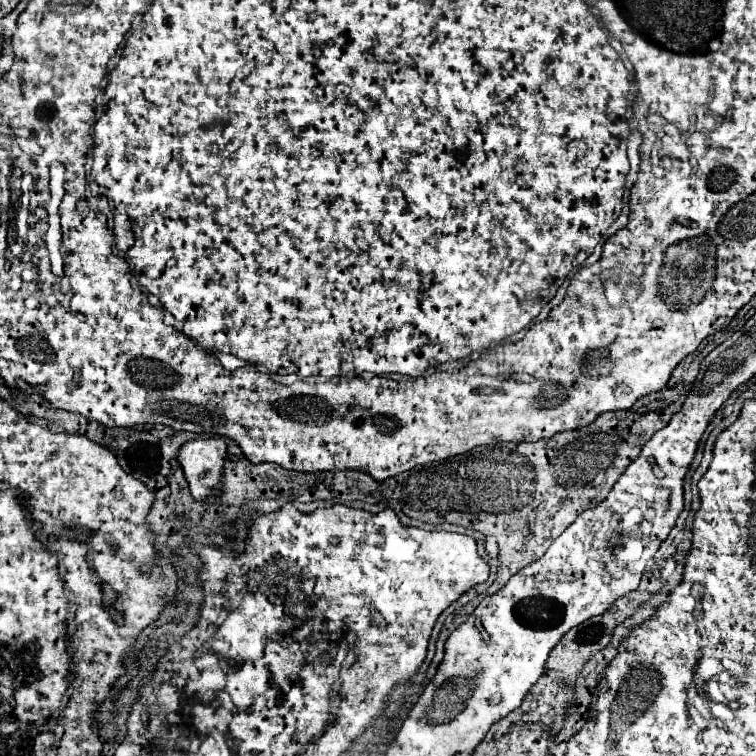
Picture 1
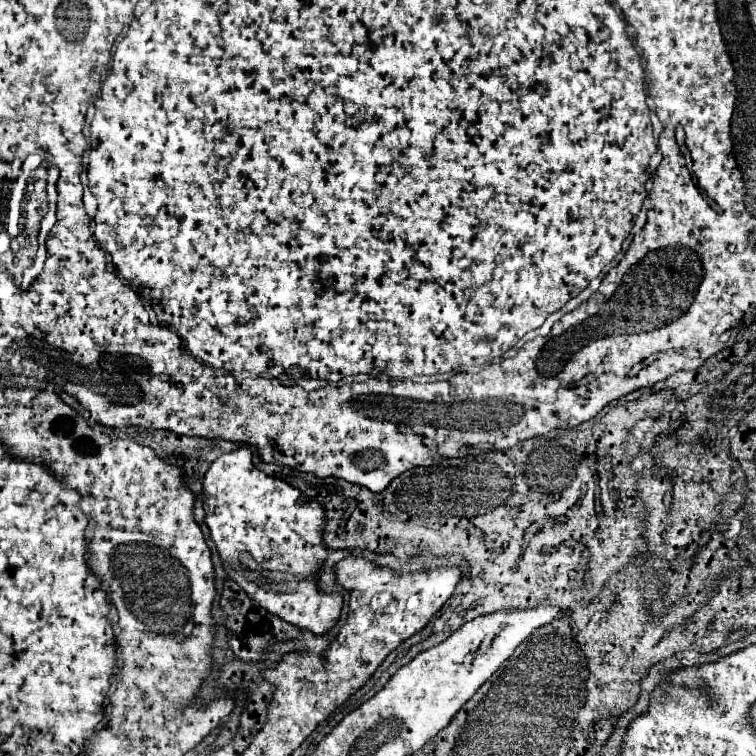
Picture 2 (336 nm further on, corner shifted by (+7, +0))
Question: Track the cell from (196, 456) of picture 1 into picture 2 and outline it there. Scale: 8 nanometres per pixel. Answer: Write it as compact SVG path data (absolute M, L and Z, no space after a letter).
M246 446L216 458L204 476L202 486L204 486L202 500L206 512L206 526L210 528L210 536L216 544L216 550L224 562L228 576L234 582L238 582L258 606L280 616L292 626L306 628L314 634L328 632L340 618L342 596L322 594L318 592L314 582L316 580L314 574L320 568L322 560L326 558L326 546L322 542L322 522L324 522L322 506L318 502L306 500L290 484L260 472L252 464L252 452Z

